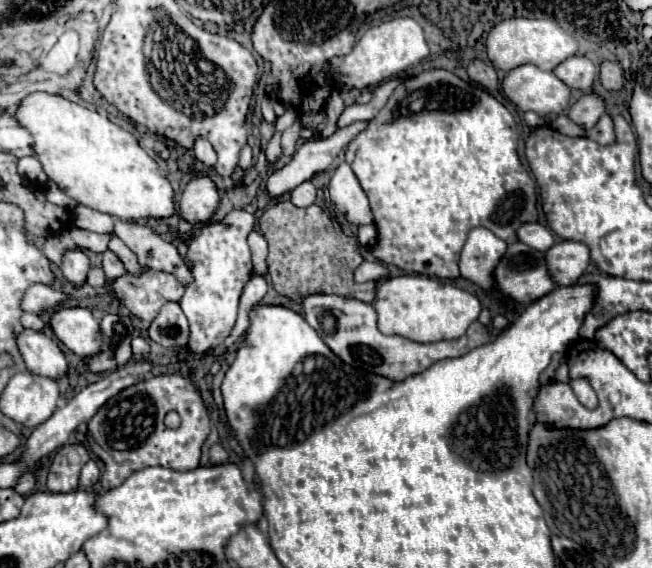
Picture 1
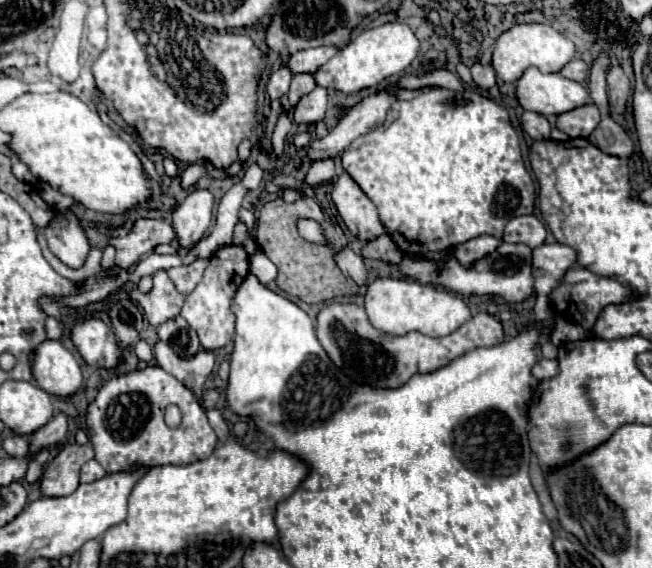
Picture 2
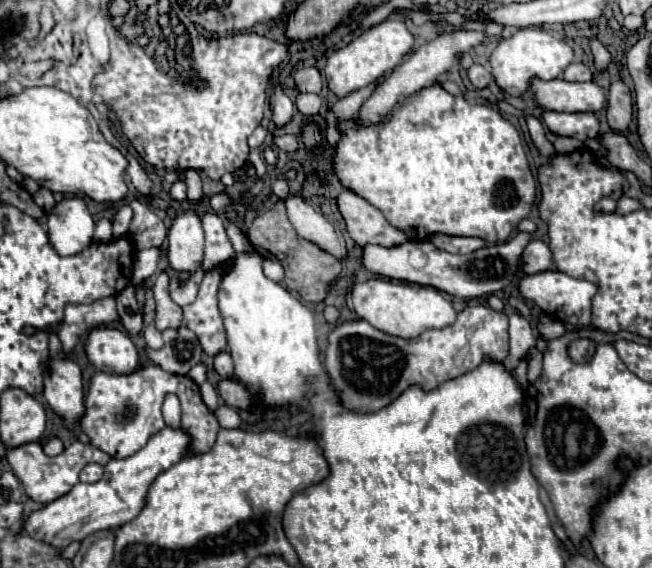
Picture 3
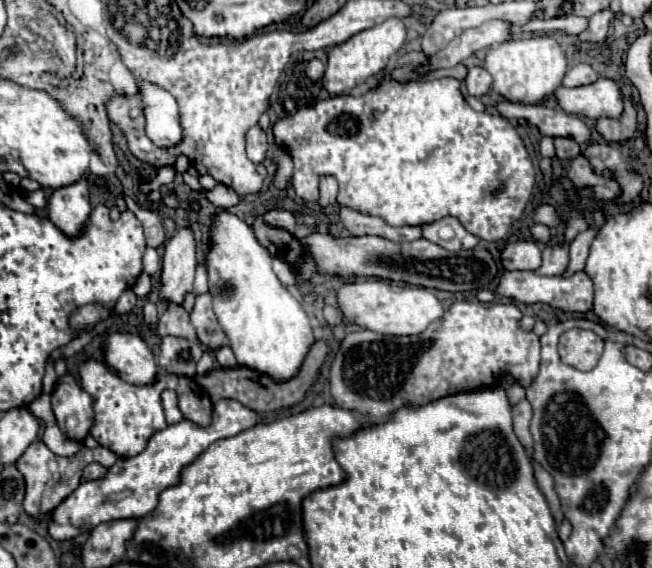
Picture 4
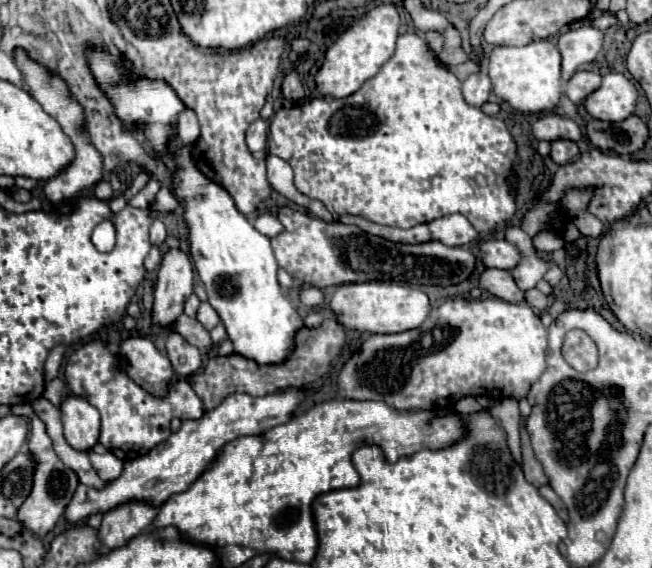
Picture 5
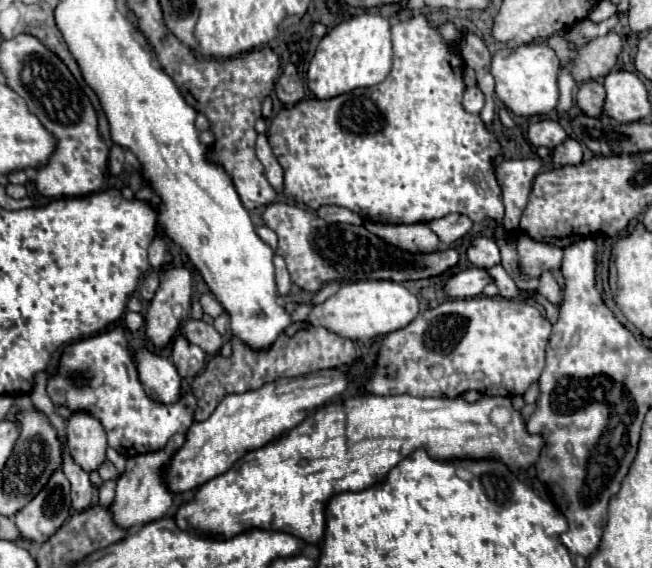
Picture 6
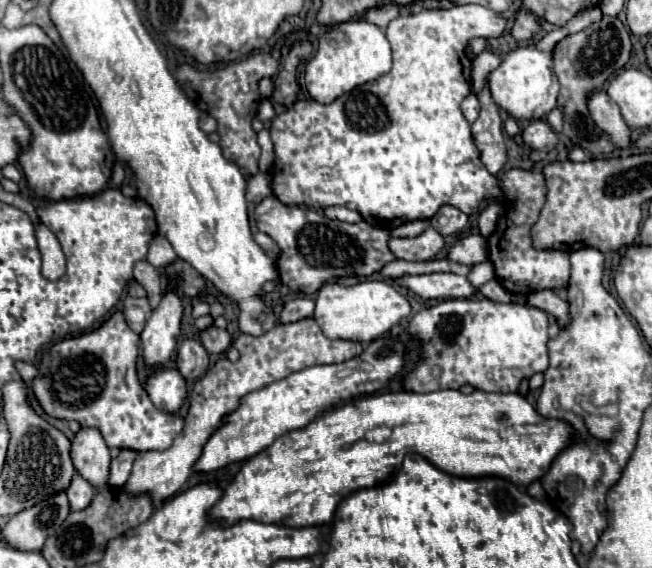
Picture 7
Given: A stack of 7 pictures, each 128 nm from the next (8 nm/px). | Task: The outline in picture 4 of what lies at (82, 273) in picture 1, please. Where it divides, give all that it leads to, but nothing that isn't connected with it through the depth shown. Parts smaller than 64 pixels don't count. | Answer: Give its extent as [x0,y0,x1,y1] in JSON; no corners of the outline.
[48,180,90,236]

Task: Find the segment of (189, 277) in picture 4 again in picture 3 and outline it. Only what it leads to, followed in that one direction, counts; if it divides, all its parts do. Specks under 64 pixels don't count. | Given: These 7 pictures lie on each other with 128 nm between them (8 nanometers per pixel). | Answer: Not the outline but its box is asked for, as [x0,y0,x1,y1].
[168,210,204,272]

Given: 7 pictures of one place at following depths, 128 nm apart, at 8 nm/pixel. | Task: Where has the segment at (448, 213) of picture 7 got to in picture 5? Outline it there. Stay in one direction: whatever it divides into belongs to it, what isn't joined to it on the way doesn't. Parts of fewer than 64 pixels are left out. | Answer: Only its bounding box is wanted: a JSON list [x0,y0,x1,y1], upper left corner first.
[428,214,478,246]

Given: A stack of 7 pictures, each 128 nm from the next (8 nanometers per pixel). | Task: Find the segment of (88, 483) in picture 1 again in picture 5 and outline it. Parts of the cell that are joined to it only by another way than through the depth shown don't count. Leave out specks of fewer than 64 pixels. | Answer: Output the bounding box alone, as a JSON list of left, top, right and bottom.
[88,452,124,480]

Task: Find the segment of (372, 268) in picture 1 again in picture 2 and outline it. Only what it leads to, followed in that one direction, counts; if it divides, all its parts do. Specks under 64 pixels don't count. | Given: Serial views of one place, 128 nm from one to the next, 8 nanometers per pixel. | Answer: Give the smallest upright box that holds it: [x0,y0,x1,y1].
[336,246,366,284]

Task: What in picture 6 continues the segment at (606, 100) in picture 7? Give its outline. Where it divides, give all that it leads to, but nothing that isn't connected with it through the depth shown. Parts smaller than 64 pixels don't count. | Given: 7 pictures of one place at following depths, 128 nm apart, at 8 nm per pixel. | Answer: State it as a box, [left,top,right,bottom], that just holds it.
[576,80,606,118]

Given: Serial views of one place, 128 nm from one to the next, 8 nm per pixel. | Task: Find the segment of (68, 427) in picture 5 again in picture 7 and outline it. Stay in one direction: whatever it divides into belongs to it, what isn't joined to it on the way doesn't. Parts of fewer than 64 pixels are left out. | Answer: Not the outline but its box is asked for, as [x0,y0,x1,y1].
[72,428,110,486]

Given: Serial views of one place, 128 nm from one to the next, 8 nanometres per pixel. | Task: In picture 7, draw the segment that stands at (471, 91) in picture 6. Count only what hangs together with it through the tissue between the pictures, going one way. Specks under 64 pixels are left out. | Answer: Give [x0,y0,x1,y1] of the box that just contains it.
[462,94,480,122]

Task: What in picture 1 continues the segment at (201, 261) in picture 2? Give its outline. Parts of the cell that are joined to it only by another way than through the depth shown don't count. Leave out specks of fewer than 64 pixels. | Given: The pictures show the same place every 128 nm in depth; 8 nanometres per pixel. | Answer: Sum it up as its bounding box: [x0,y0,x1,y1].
[114,220,192,286]

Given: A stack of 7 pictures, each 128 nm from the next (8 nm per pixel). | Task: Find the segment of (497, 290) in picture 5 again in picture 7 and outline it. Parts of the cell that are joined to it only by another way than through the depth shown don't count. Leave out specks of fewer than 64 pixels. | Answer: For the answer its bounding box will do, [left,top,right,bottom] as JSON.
[394,274,476,298]

